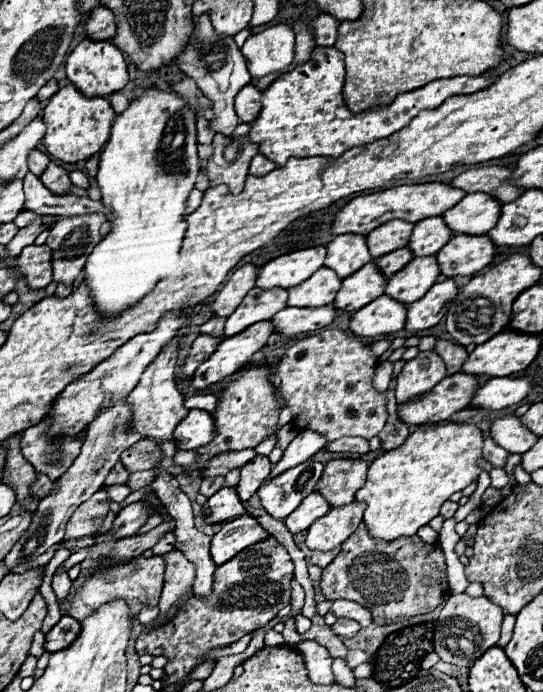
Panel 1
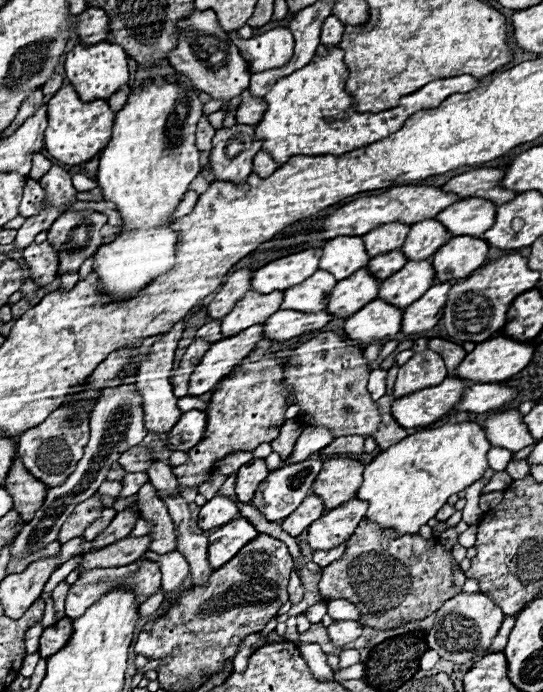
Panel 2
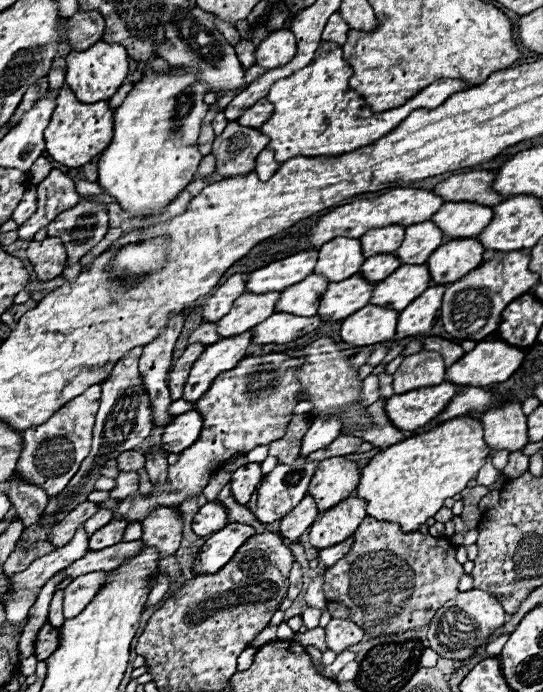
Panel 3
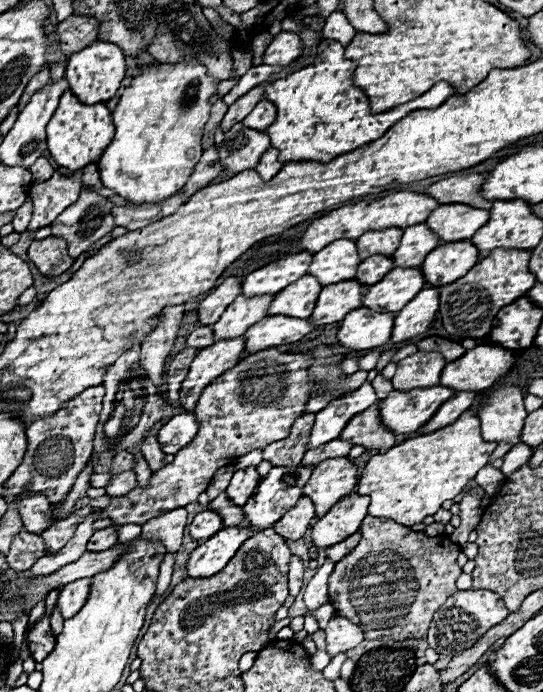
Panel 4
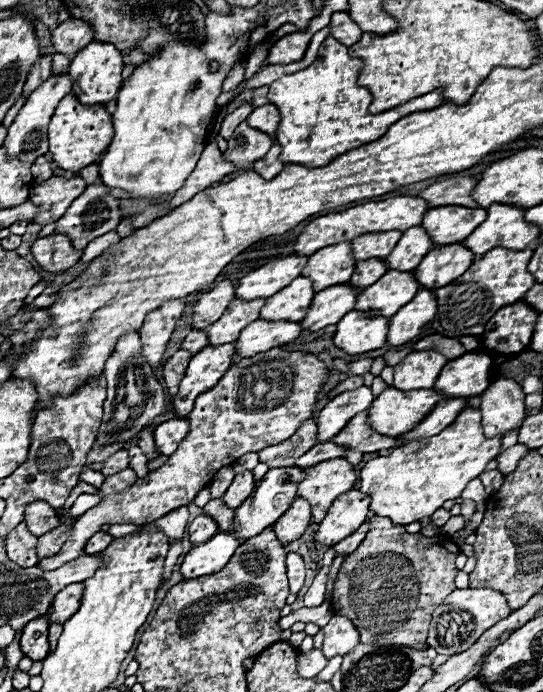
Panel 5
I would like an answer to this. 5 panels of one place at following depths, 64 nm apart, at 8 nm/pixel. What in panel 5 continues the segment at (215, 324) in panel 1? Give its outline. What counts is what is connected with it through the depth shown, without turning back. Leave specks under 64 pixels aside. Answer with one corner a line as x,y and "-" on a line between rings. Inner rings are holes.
192,330
184,338
184,342
182,342
182,348
192,350
192,354
196,354
196,350
202,350
204,346
208,346
208,334
206,334
206,330

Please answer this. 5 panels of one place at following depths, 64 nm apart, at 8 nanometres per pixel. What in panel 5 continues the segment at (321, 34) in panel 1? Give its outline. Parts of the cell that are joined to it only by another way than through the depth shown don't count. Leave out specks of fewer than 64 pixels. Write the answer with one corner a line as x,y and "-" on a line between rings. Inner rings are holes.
334,12
332,20
330,20
330,36
336,38
338,42
342,42
344,46
352,46
352,42
356,42
356,38
360,38
362,30
350,20
350,16
346,12

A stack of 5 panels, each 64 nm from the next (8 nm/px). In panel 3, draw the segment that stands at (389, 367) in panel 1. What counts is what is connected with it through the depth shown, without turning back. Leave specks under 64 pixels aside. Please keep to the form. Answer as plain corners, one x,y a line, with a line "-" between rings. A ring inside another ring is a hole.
370,374
364,378
364,386
362,386
362,402
366,406
370,406
372,402
376,402
380,398
380,386
378,386
378,376

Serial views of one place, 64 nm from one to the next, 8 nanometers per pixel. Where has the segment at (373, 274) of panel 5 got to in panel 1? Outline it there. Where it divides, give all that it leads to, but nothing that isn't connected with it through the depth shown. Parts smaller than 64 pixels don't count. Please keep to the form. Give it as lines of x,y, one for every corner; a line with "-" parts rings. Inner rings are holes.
402,248
402,250
394,250
394,252
390,252
390,254
382,256
382,258
378,258
376,264
378,264
380,270
384,272
384,276
390,278
392,274
400,272
412,258
414,258
414,254
412,254
408,248

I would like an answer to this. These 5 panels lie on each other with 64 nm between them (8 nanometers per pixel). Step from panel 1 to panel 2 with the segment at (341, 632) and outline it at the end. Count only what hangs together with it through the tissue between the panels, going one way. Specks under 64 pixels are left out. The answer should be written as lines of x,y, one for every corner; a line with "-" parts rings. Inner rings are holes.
334,620
332,626
328,626
328,636
336,646
344,646
348,642
354,642
360,636
362,626
354,620

